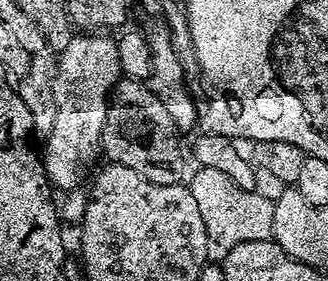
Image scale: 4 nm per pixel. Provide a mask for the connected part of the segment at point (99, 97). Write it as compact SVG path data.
M82 32L77 35L76 40L70 41L68 48L60 51L60 81L54 85L56 124L53 132L44 140L46 154L44 150L41 155L44 177L50 181L55 191L76 189L81 184L82 177L86 173L87 175L91 173L90 165L93 164L94 157L99 157L106 119L106 103L110 97L110 91L118 83L122 74L118 63L117 46L117 41L105 33Z

